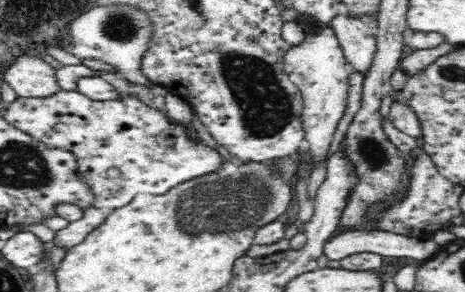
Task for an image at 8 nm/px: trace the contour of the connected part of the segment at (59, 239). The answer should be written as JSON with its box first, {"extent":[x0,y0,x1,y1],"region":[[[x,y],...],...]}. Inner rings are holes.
{"extent":[53,208,109,250],"region":[[[93,208],[84,209],[84,216],[79,220],[69,222],[67,226],[55,231],[53,244],[57,248],[67,250],[76,244],[83,242],[87,234],[91,232],[105,217],[109,216],[107,210]]]}

